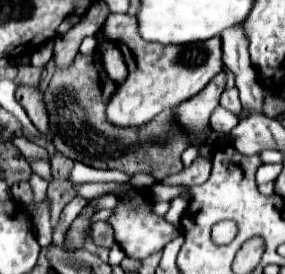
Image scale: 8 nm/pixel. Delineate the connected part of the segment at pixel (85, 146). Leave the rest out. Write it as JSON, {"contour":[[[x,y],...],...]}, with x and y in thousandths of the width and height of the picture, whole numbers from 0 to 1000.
{"contour":[[[340,186],[326,208],[277,201],[249,252],[200,259],[158,325],[186,529],[235,573],[340,617],[418,617],[446,639],[509,624],[551,653],[628,631],[635,558],[656,544],[656,515],[642,515],[642,500],[614,500],[614,471],[600,471],[607,405],[558,412],[544,442],[523,442],[488,471],[404,471],[396,456],[375,456],[368,434],[368,391],[404,325],[411,310],[396,310],[375,266],[361,266]]]}

